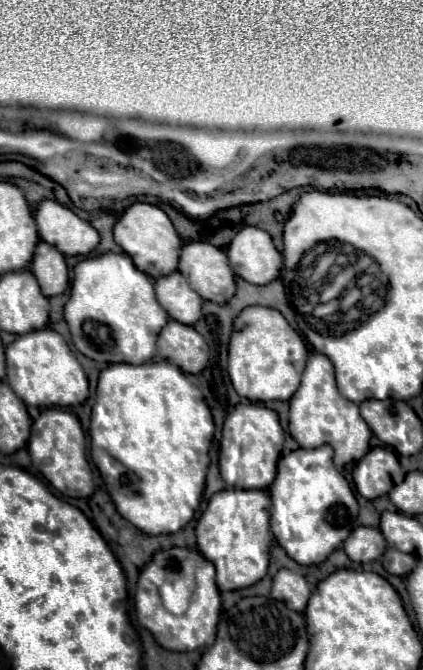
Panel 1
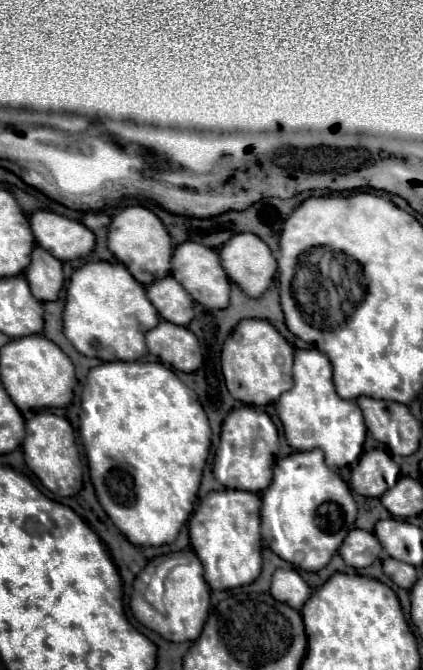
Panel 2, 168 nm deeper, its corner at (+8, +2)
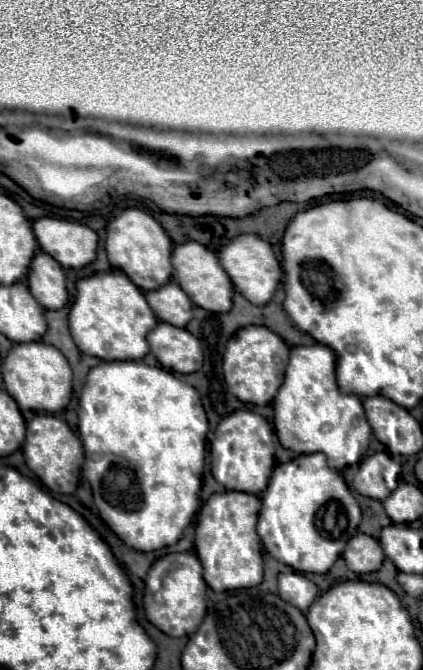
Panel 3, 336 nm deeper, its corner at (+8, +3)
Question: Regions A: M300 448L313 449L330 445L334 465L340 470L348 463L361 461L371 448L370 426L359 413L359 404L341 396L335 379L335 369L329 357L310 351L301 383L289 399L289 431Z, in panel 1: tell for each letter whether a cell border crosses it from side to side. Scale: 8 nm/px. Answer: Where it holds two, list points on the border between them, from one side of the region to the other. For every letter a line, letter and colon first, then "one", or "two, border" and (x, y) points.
A: one

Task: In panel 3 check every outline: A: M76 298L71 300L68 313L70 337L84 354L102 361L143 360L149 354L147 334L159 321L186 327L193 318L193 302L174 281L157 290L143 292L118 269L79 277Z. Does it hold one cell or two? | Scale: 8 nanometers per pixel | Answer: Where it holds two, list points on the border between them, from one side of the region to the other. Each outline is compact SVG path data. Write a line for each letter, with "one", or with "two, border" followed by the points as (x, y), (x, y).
A: two, border (145, 292), (144, 297), (159, 320)

